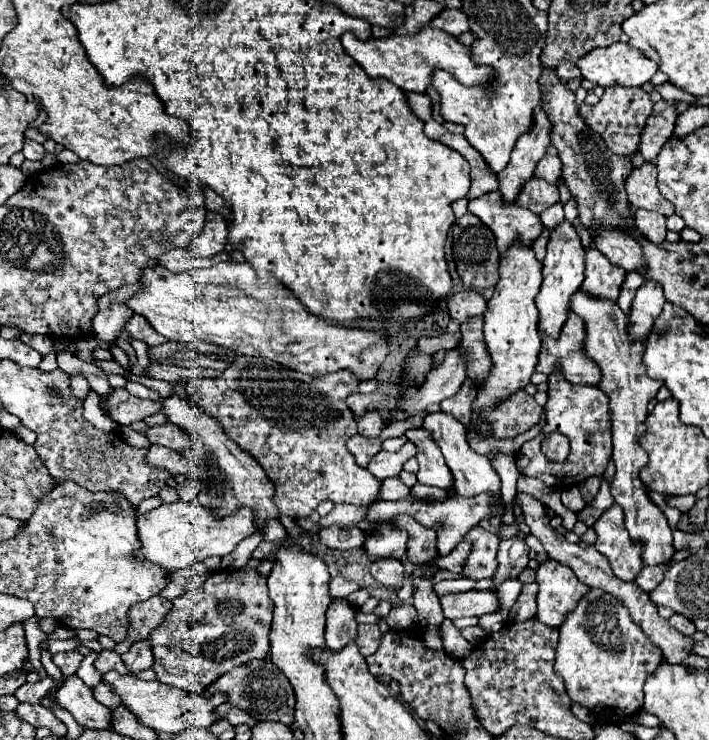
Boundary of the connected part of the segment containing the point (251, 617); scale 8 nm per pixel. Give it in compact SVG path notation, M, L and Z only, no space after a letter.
M255 569L215 571L207 581L173 599L173 609L165 623L153 629L149 641L153 647L153 671L165 685L189 693L201 693L217 677L251 659L263 659L269 653L269 627L273 601L267 595L267 579Z

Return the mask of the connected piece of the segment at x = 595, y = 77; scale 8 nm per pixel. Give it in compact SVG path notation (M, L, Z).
M613 43L603 49L593 49L577 61L585 79L601 87L639 87L647 83L657 71L657 63L629 47L627 43Z

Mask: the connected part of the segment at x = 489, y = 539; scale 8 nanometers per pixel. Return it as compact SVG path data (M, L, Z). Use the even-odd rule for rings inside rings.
M477 525L477 529L469 529L469 535L465 535L465 541L471 543L471 553L463 565L463 577L473 581L491 577L497 569L497 559L495 559L497 545L499 545L497 535Z

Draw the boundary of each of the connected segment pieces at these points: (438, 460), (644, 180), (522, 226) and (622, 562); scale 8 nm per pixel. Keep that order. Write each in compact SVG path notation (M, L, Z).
M409 429L405 435L417 443L417 461L419 461L419 471L417 479L423 485L435 485L441 489L451 489L453 485L453 475L451 469L445 465L445 459L441 457L439 447L431 441L431 435L425 429Z
M643 163L635 169L627 181L625 191L629 197L629 205L633 209L647 209L657 211L661 215L673 215L673 205L665 201L657 189L657 167L655 163Z
M499 191L485 193L485 197L469 201L467 209L495 233L499 253L503 253L517 237L525 245L531 245L543 229L539 215L529 213L529 209L521 209L519 205L505 205Z
M614 503L597 520L595 549L603 553L619 579L633 581L643 569L641 543L629 537L623 509Z

